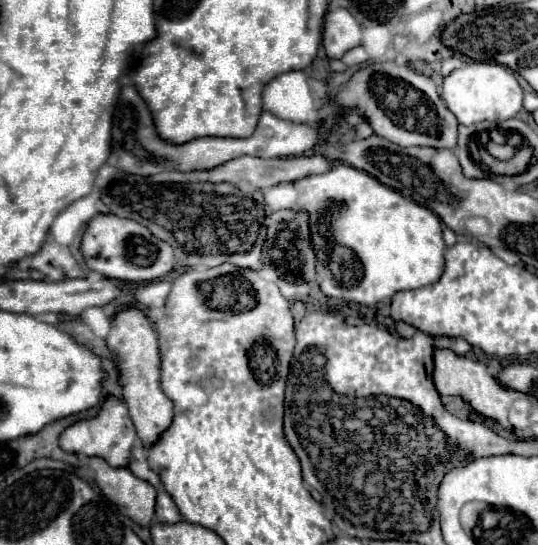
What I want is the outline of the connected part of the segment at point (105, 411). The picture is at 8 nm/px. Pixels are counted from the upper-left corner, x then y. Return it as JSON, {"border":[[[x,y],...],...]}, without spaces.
{"border":[[[110,398],[104,402],[102,410],[92,420],[80,420],[64,430],[60,436],[60,446],[64,452],[70,454],[84,454],[84,456],[98,456],[104,458],[112,468],[126,468],[130,460],[130,448],[134,446],[136,430],[130,420],[128,408],[124,402]]]}

